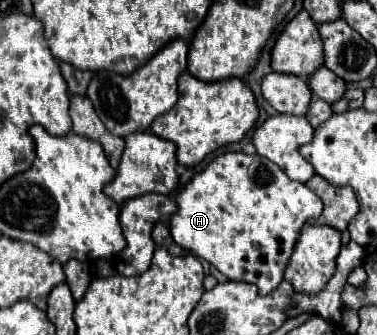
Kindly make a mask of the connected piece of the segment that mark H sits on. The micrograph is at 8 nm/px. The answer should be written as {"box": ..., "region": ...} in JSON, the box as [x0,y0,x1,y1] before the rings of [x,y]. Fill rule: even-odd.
{"box":[168,152,322,294],"region":[[[244,152],[216,156],[174,200],[176,212],[168,224],[172,240],[210,262],[228,280],[256,284],[260,294],[280,286],[300,228],[308,218],[322,214],[322,200],[306,184],[284,176],[274,162]]]}

